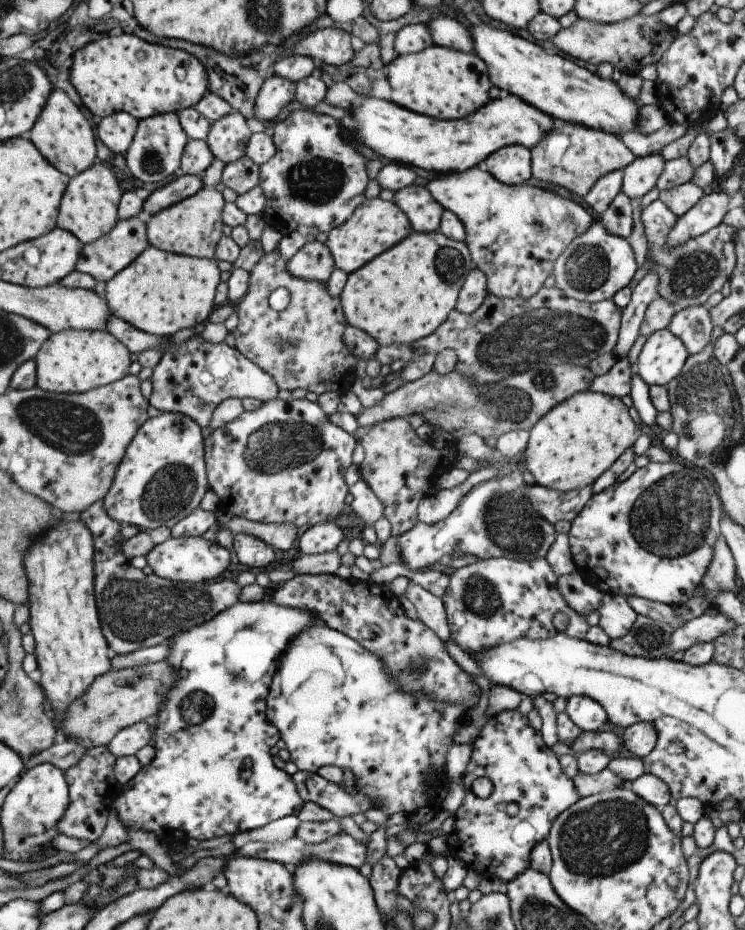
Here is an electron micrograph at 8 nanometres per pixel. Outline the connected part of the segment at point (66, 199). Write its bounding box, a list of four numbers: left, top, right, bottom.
[56,160,120,245]

